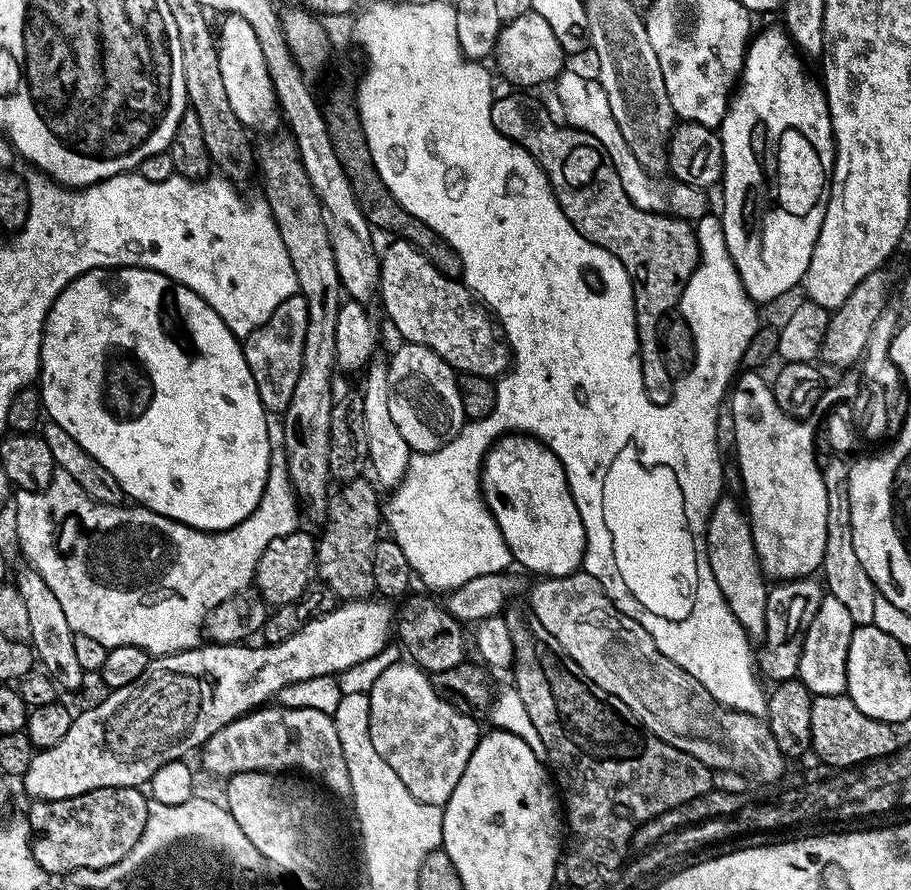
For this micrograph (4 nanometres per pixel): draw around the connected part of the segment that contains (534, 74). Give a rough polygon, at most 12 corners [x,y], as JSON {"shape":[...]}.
{"shape":[[527,12],[498,34],[494,61],[521,89],[555,81],[566,54]]}

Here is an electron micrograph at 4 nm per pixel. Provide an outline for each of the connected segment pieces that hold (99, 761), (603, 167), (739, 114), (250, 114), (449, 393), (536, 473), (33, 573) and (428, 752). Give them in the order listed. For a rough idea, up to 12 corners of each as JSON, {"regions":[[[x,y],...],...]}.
{"regions":[[[387,599],[286,642],[201,643],[77,711],[33,801],[140,788],[286,686],[394,636]],[[520,90],[490,118],[632,279],[645,361],[700,263],[695,227],[632,204],[598,138]],[[783,27],[718,129],[726,248],[753,302],[799,285],[836,133]],[[225,15],[218,62],[248,130],[279,129],[276,90],[246,18]],[[407,342],[388,360],[390,415],[413,453],[466,423],[457,373]],[[500,437],[480,494],[513,561],[540,578],[584,563],[560,459]],[[34,567],[15,569],[39,667],[61,689],[86,674],[76,633]],[[411,662],[366,695],[370,742],[444,805],[482,728]]]}

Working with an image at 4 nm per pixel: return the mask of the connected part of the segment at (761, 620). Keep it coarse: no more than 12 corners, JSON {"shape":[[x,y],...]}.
{"shape":[[728,495],[712,507],[706,558],[749,638],[766,626],[770,584],[751,519]]}

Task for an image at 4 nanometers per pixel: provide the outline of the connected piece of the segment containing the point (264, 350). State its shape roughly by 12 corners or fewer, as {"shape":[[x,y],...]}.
{"shape":[[286,298],[243,337],[269,413],[283,414],[302,370],[306,298]]}

